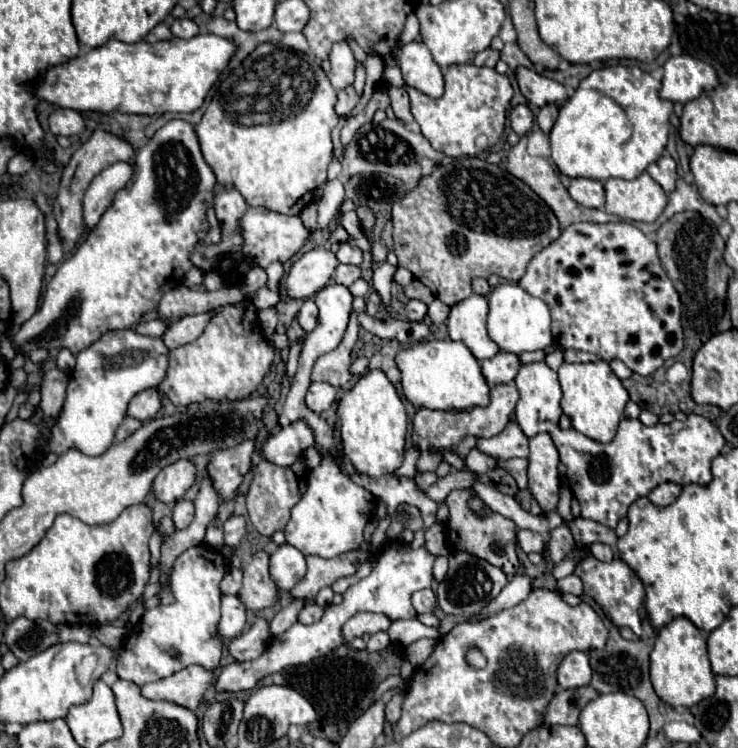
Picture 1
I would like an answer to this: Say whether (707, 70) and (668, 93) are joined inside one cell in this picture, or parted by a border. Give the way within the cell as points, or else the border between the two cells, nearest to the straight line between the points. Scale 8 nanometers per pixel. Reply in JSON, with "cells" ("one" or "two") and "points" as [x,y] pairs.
{"cells":"one","points":[[705,80],[693,81],[690,89]]}

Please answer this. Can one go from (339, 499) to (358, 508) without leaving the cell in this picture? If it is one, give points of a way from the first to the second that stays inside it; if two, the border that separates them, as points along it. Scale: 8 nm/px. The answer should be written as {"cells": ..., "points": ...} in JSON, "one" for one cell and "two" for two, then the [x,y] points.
{"cells":"one","points":[[347,506]]}

